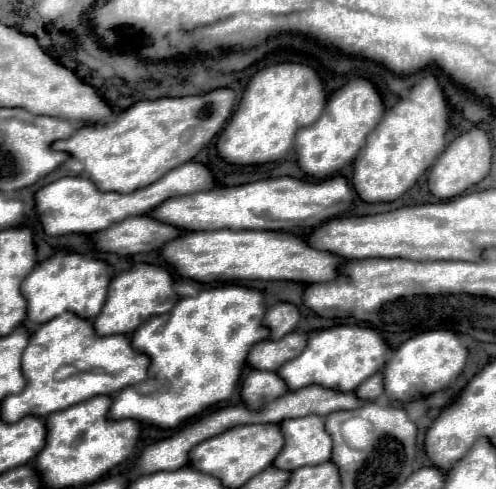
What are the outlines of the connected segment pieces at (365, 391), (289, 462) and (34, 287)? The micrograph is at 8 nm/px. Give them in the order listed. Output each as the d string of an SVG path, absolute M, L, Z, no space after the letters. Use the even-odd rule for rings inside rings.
M375 373L373 377L369 377L367 381L363 381L357 389L355 389L357 397L361 397L363 401L377 401L383 395L383 377L379 373Z
M309 415L309 417L297 417L297 419L281 421L279 427L281 427L285 443L283 443L283 449L279 451L279 455L273 461L275 469L295 471L295 469L305 467L305 465L319 465L319 463L329 461L329 457L331 457L331 445L333 443L331 443L329 433L325 431L323 417L313 417L313 415Z
M57 253L37 265L31 275L21 283L21 295L27 301L27 319L35 325L51 321L53 317L69 311L85 319L95 319L105 303L109 287L109 267L99 259L87 259L77 253Z

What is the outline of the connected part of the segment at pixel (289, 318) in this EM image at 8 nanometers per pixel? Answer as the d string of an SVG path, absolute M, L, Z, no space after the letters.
M277 303L267 309L263 325L271 331L271 337L285 337L299 323L299 311L291 303Z

